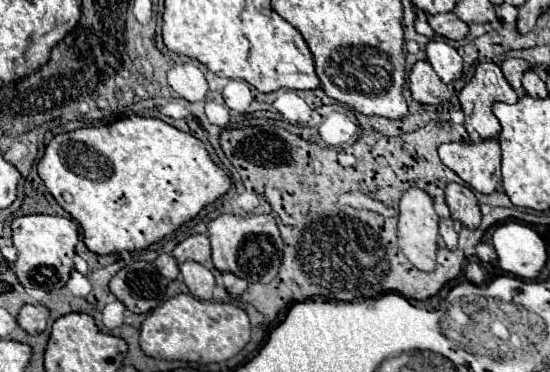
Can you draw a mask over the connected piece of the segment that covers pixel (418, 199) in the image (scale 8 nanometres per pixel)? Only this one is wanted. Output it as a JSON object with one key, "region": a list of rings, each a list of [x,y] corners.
{"region":[[[410,188],[400,198],[400,222],[398,222],[398,244],[404,256],[424,272],[432,272],[436,268],[436,250],[438,250],[438,214],[434,212],[432,198],[418,190]]]}

